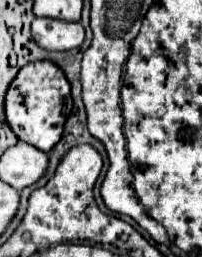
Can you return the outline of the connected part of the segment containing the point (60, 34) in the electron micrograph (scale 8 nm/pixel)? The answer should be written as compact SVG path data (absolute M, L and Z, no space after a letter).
M37 17L31 25L33 39L47 51L69 51L85 41L85 29L81 23L41 19Z

